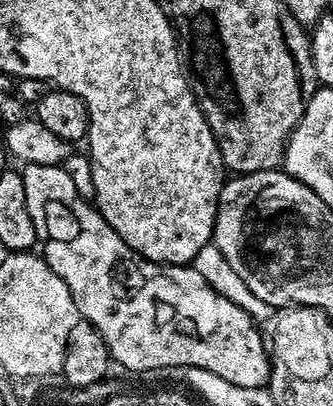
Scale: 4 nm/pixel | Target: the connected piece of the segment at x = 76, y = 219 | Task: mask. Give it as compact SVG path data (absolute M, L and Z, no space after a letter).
M28 165L21 170L24 179L24 199L28 199L28 215L36 227L40 255L52 271L72 291L79 318L100 331L111 358L134 373L145 369L175 369L200 367L236 383L236 387L263 388L270 380L270 356L262 346L262 330L253 317L236 307L232 299L224 299L190 265L162 265L142 257L104 220L97 208L76 191L72 175L62 165Z

